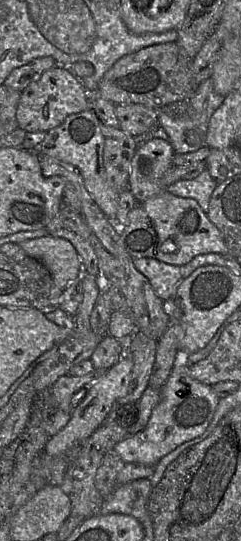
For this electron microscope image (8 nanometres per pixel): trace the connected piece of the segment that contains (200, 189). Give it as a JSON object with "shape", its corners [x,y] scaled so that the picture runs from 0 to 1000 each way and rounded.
{"shape":[[[855,312],[813,329],[743,333],[701,342],[689,351],[743,364],[809,368],[859,394],[876,360],[900,342],[905,336],[880,329]]]}

